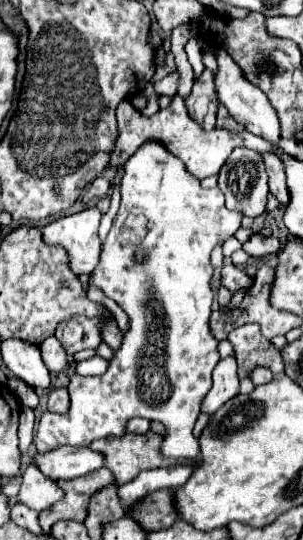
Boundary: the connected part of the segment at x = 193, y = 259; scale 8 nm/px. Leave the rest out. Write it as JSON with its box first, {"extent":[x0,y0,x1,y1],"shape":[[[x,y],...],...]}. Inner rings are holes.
{"extent":[33,142,243,458],"shape":[[[147,142],[147,146],[141,146],[123,166],[125,174],[123,174],[123,180],[121,180],[121,206],[119,206],[119,212],[113,220],[113,228],[103,244],[103,252],[101,252],[101,262],[97,264],[97,268],[91,272],[91,286],[97,286],[105,292],[105,296],[109,296],[111,300],[115,300],[119,304],[119,308],[129,316],[129,330],[123,334],[123,342],[121,342],[121,348],[115,350],[115,356],[109,360],[109,368],[105,374],[101,376],[71,376],[71,382],[69,382],[69,396],[71,396],[71,408],[67,414],[51,414],[51,412],[45,412],[41,416],[41,422],[39,422],[39,432],[35,434],[33,442],[37,446],[37,452],[47,452],[47,450],[55,450],[59,446],[89,446],[95,438],[107,438],[107,436],[121,436],[126,432],[127,420],[135,418],[135,416],[141,416],[141,418],[147,418],[147,420],[159,420],[166,428],[166,436],[160,447],[160,451],[163,455],[169,457],[179,458],[197,458],[199,454],[199,444],[197,444],[197,438],[191,434],[193,430],[193,424],[199,416],[199,408],[201,408],[201,400],[203,396],[209,392],[211,388],[211,372],[213,368],[217,366],[217,362],[221,360],[219,358],[219,352],[217,352],[217,340],[215,336],[211,334],[211,326],[209,326],[209,316],[211,316],[211,304],[213,304],[213,290],[211,290],[211,274],[213,274],[213,266],[211,266],[211,250],[225,242],[227,238],[231,238],[239,228],[241,228],[241,218],[243,214],[239,212],[231,212],[225,208],[225,202],[223,202],[223,194],[219,188],[213,188],[213,190],[203,190],[199,186],[199,180],[197,178],[191,178],[191,174],[187,174],[183,170],[183,162],[179,162],[179,158],[175,158],[173,154],[167,154],[167,150],[163,150],[163,146],[155,146],[155,142]]]}

